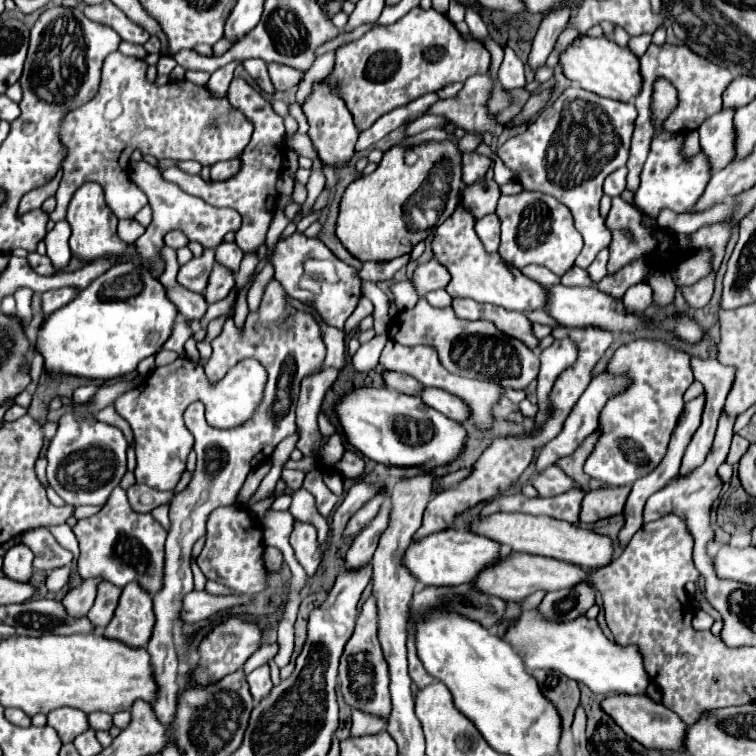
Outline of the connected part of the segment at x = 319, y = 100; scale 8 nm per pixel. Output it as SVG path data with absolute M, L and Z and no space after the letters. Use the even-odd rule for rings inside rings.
M314 82L312 92L308 94L308 98L302 104L302 110L310 122L310 140L320 156L322 162L326 164L338 164L338 162L348 162L354 156L354 144L358 138L358 130L354 126L352 114L348 112L344 100L340 98L340 94L336 92L336 88L330 88L328 84Z

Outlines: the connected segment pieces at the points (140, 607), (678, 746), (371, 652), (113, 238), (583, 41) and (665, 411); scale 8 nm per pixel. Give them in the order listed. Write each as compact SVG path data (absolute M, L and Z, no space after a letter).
M138 582L124 586L114 618L104 628L104 636L118 640L130 648L148 644L154 628L152 596Z
M612 694L600 702L600 708L634 740L638 740L646 748L658 748L658 750L682 750L684 746L684 732L686 724L680 722L680 718L664 708L662 704L652 702L648 696L632 696L632 694Z
M370 596L364 606L362 612L356 620L356 630L352 634L352 638L348 640L344 654L340 658L340 670L338 670L338 678L340 678L340 692L344 696L344 702L360 712L378 716L378 718L388 718L392 712L392 702L390 702L390 692L388 692L388 684L390 684L390 676L388 676L388 664L382 656L382 648L378 642L378 624L376 624L376 600L374 596Z
M84 184L76 190L70 206L68 206L68 216L66 216L70 228L72 228L72 236L70 236L70 250L72 256L84 260L84 262L94 262L100 256L106 254L118 254L118 256L138 256L136 248L132 244L124 244L118 234L116 234L116 216L112 216L112 212L108 212L106 204L104 204L104 190L100 188L100 184Z
M578 36L566 50L558 56L562 72L568 80L578 84L580 88L594 92L604 98L612 98L618 102L634 100L636 92L640 92L640 64L638 58L628 50L620 48L606 36L592 38L592 36Z
M646 338L620 346L606 370L626 374L634 382L604 406L600 416L602 436L584 464L584 472L608 486L626 486L652 472L664 458L676 420L684 410L682 396L694 382L694 376L684 350L662 340Z

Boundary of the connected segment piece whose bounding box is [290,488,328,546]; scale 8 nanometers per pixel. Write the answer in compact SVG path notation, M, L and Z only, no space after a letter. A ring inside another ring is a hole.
M300 488L300 490L294 492L294 496L292 496L292 506L290 506L290 514L292 514L296 520L300 520L300 522L312 524L312 526L316 528L316 532L318 532L318 542L320 542L322 546L328 546L328 534L326 534L328 522L326 522L326 518L318 512L318 508L316 508L316 504L314 504L314 496L312 496L308 490Z

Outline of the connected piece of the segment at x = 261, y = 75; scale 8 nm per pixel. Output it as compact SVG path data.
M250 58L250 60L244 60L242 64L244 64L246 72L256 80L256 84L258 84L266 94L274 94L274 92L276 92L274 86L272 86L272 82L270 82L270 78L268 78L268 70L266 70L264 60Z

